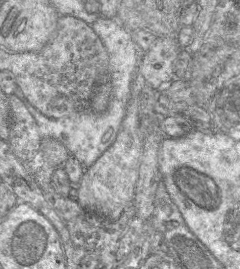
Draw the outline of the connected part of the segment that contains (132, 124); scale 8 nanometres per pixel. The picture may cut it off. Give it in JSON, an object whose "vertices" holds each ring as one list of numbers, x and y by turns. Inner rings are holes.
{"vertices":[[137,71,131,82,130,98,116,140,92,166,84,171,78,182,77,201,80,206,110,221,118,220,122,212,134,200,144,147,143,134,140,129,139,103,140,93,145,84,147,84,145,78]]}

